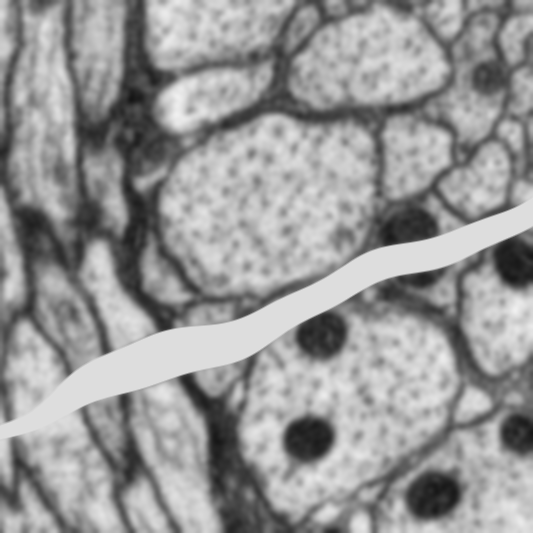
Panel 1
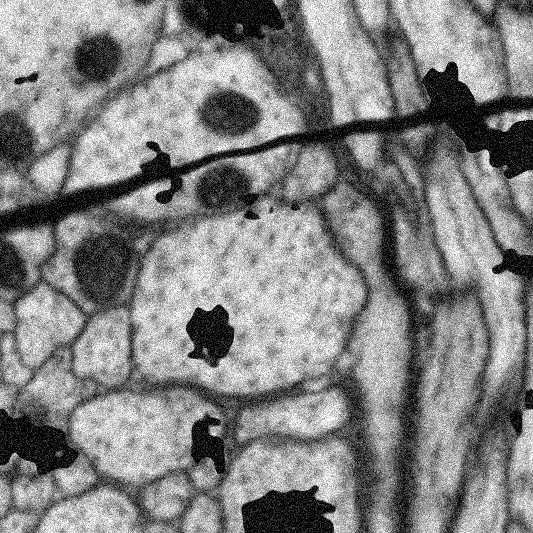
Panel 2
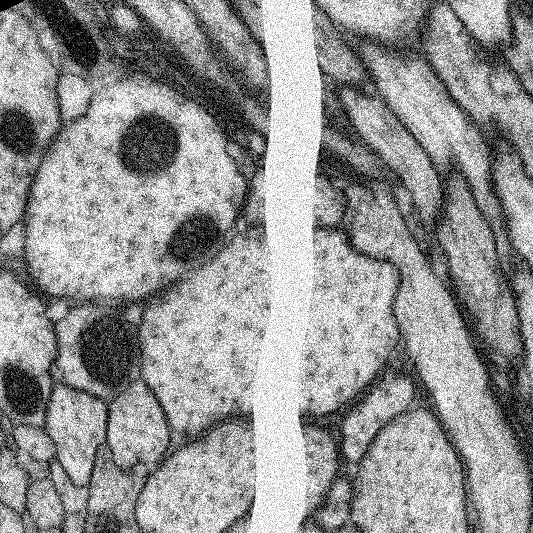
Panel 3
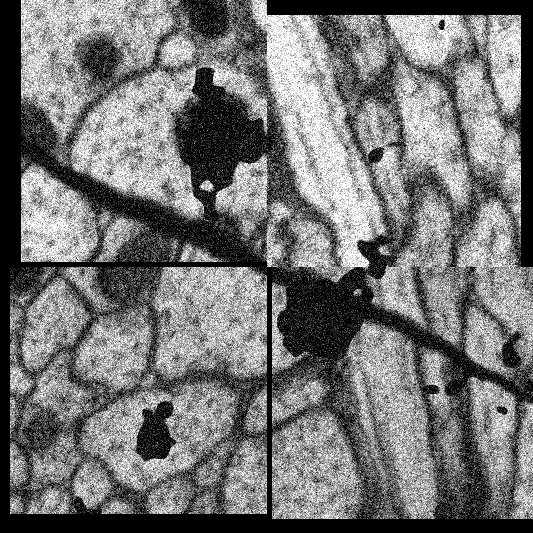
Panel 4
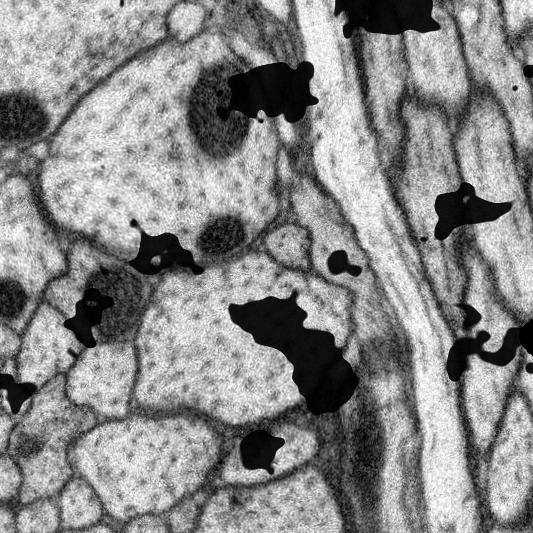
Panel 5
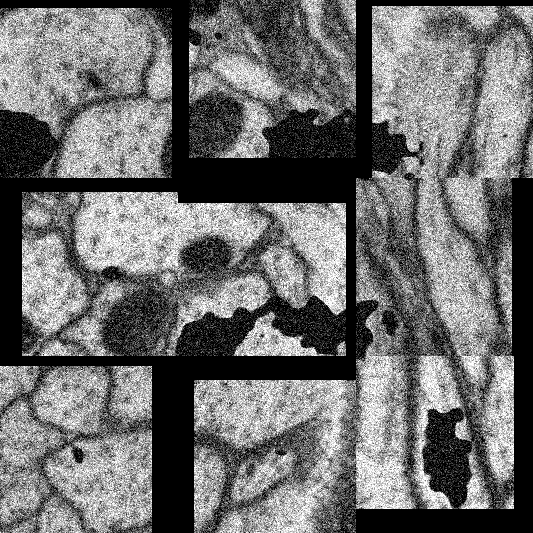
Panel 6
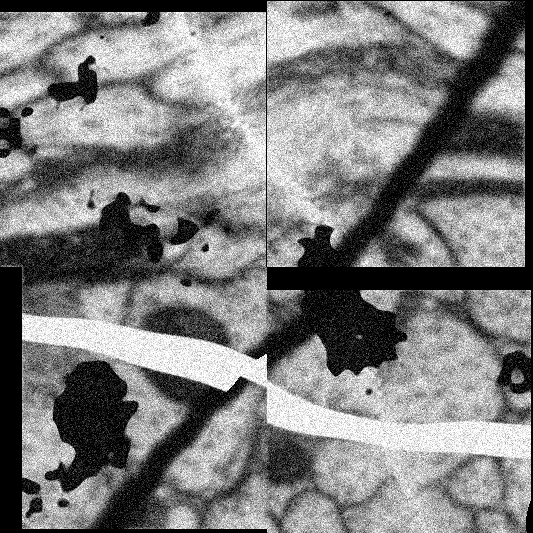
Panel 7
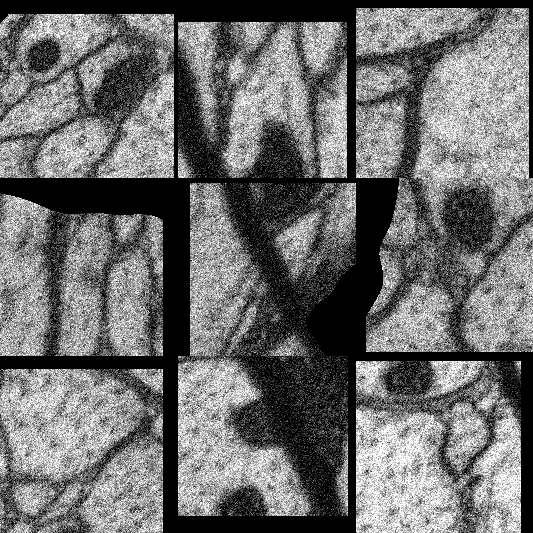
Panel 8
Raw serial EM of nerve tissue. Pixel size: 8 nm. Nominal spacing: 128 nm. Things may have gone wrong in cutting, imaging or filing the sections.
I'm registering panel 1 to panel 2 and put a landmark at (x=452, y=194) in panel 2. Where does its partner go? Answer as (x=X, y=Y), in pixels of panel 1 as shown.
(x=54, y=303)

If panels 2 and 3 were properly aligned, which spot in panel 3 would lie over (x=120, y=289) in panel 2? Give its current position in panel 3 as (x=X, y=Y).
(x=130, y=360)

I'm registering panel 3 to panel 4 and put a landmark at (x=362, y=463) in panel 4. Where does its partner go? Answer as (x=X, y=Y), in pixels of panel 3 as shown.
(x=444, y=439)

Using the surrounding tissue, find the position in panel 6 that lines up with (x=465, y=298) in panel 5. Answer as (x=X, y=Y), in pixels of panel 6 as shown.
(x=439, y=281)

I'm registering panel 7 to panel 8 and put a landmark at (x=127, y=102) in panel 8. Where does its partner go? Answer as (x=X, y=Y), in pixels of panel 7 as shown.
(x=294, y=449)

